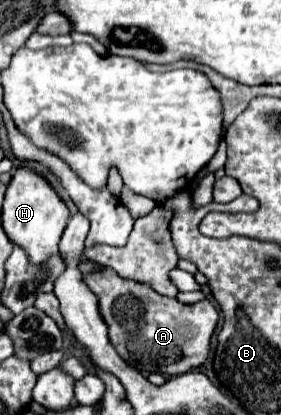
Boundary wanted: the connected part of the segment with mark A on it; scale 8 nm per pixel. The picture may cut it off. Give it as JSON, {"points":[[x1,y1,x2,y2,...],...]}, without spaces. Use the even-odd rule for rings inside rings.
{"points":[[110,267,86,273,84,281,98,297,98,309,108,325,108,337,118,355,140,373,178,375,200,367,210,351,210,339,218,323,218,311,210,301,192,305,158,295,144,283,122,279]]}

